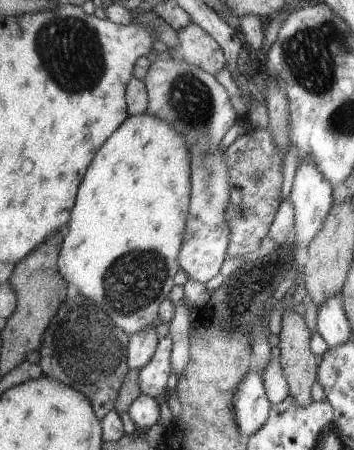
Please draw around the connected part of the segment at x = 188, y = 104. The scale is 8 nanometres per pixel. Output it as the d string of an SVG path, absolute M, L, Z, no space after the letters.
M156 58L150 63L143 80L148 99L145 112L153 114L163 121L168 121L169 125L172 125L172 128L180 133L181 137L184 137L191 154L191 199L188 201L188 219L184 225L185 237L182 237L181 240L181 257L176 257L176 260L181 261L181 269L187 273L188 277L204 284L217 275L221 263L226 257L226 249L231 235L231 227L225 219L225 207L227 207L231 185L228 180L224 153L219 151L218 143L231 127L231 123L235 119L235 111L229 103L227 91L221 87L212 74L196 65L175 58Z

